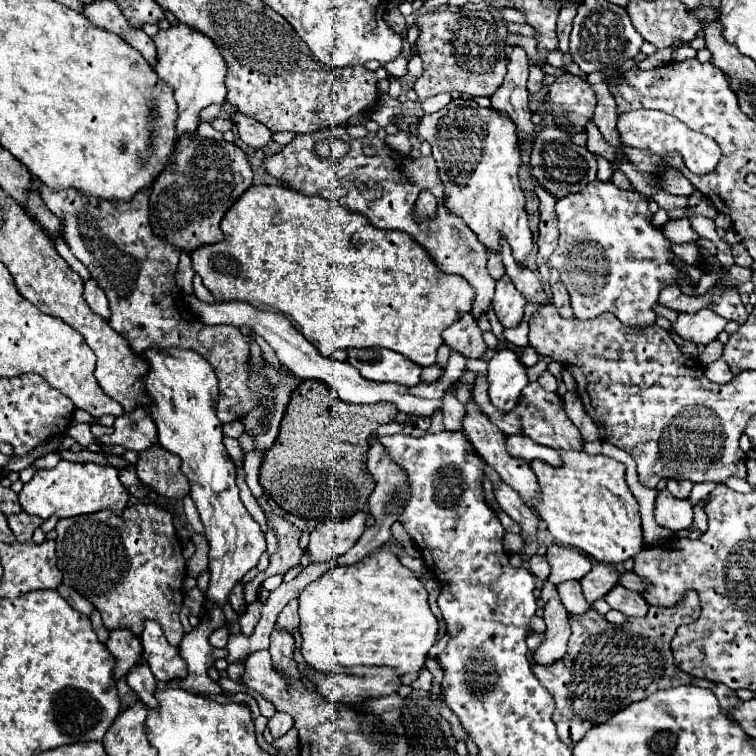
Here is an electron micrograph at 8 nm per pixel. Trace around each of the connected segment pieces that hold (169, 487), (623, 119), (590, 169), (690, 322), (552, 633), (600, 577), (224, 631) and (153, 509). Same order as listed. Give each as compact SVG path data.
M160 445L140 453L136 475L146 487L168 501L184 499L190 491L188 479L180 471L180 459Z
M640 109L640 111L630 111L618 117L618 133L622 143L638 147L638 149L648 149L656 155L666 155L672 151L678 151L684 159L684 163L718 163L720 159L720 147L712 143L712 139L708 139L702 133L690 131L682 121L678 121L676 117L662 113L662 111L654 111L654 109Z
M546 127L536 133L530 165L532 165L530 175L538 181L540 187L550 191L550 195L554 195L556 199L562 199L570 193L580 191L586 183L596 179L596 169L598 169L596 157L586 147L572 143L570 135L562 133L558 127Z
M700 309L696 313L678 313L678 319L670 325L670 331L696 345L708 345L724 331L726 323L728 321L712 309Z
M544 581L542 601L544 601L542 619L546 623L546 631L540 647L534 651L534 661L540 665L552 665L554 661L566 655L570 623L568 623L568 611L560 603L556 585L552 585L550 581Z
M596 563L590 573L586 577L580 579L582 585L582 593L586 597L586 601L590 603L590 607L594 605L594 601L602 599L614 585L618 585L618 571L612 565L602 565Z
M226 626L214 631L210 637L209 641L212 646L216 648L225 648L229 638L229 631Z
M136 503L124 509L124 515L114 515L112 511L98 511L82 517L60 519L56 525L56 557L58 569L64 575L64 585L74 587L80 595L84 595L102 615L102 621L108 631L112 629L130 629L136 637L140 637L144 619L152 619L160 623L166 639L178 647L184 631L178 619L182 607L182 581L186 577L186 559L182 557L182 545L172 525L172 513L152 505L152 503Z

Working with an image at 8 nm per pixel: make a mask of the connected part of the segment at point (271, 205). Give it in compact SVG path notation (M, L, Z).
M252 185L224 215L222 231L224 231L222 243L198 247L192 253L192 269L202 277L204 287L208 287L208 291L218 301L246 301L256 309L288 315L290 319L294 319L294 327L310 343L314 343L324 357L330 357L336 349L348 349L348 347L386 347L386 349L392 349L396 353L402 353L404 357L418 363L420 367L430 367L436 361L438 347L444 343L442 331L446 327L450 327L454 321L458 321L464 313L470 313L472 305L474 305L474 289L470 287L470 283L458 275L444 275L438 267L434 267L436 263L428 257L428 253L408 233L404 235L402 231L376 229L374 225L370 225L370 221L364 215L348 211L348 209L340 207L338 203L326 201L322 197L306 197L306 195L300 195L300 193L286 189L286 187Z

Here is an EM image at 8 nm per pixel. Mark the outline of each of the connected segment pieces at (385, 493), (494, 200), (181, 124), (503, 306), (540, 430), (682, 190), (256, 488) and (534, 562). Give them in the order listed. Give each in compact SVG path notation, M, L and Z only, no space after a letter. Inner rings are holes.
M374 439L372 443L370 443L370 451L368 451L368 471L372 473L372 477L374 477L374 481L376 481L376 489L374 489L374 493L370 495L370 515L376 519L376 523L374 523L374 527L370 527L370 529L366 529L366 535L362 535L360 539L358 539L358 543L346 553L346 555L342 555L336 563L340 563L340 565L354 565L356 561L360 561L364 555L368 555L370 551L374 551L374 549L378 549L378 547L382 547L388 539L390 539L390 527L392 527L392 523L398 519L398 515L402 513L402 507L408 503L408 497L410 497L410 487L408 487L408 483L406 483L406 473L402 473L402 469L386 455L386 451L382 449L382 445L380 445L380 441L378 439Z
M452 99L444 109L432 115L424 115L418 123L418 135L430 143L432 157L438 165L438 175L444 185L444 205L448 213L460 217L478 237L478 241L492 253L500 253L500 239L506 239L514 259L524 265L526 255L532 251L532 233L528 229L528 215L524 211L524 193L518 183L520 151L516 139L516 127L510 119L500 117L490 107L480 107L474 99Z
M176 23L170 25L164 31L158 31L152 37L156 51L158 51L158 63L154 71L158 77L174 89L174 99L178 101L178 121L176 121L176 135L182 137L184 133L192 133L198 127L198 113L212 105L212 103L224 103L226 97L226 87L224 87L224 77L226 77L226 63L214 45L214 41L208 35L202 35L200 31Z
M506 275L500 281L496 281L496 293L494 293L492 309L494 309L498 321L502 323L504 329L516 327L522 321L524 305L526 305L526 301L522 299L522 295L514 287L514 283L510 283L510 279L506 279Z
M478 377L474 383L474 401L478 403L478 407L482 407L482 413L488 415L488 419L504 433L504 435L528 435L532 441L552 447L552 449L574 449L580 451L582 449L582 435L578 431L578 427L566 417L564 407L562 407L562 399L558 393L548 393L544 391L538 383L528 383L520 395L518 405L514 407L514 411L510 413L500 413L498 409L494 409L494 405L488 399L488 381L486 377Z
M664 169L660 175L660 185L662 189L666 189L668 193L672 195L684 195L684 197L690 197L696 189L694 185L676 169Z
M250 451L246 453L246 459L244 459L244 471L246 471L246 483L252 491L254 497L260 497L264 495L264 489L258 481L258 469L260 469L260 453L258 451Z
M534 555L532 559L530 559L530 573L534 575L534 577L538 577L538 579L546 579L548 577L548 573L550 573L550 565L548 565L548 561L542 557L542 555Z

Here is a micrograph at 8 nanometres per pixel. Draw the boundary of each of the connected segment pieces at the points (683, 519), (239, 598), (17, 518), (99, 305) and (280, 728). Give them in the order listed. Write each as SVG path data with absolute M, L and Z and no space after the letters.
M668 489L658 491L656 501L654 501L654 517L660 527L680 531L688 529L692 525L694 513L692 513L692 503L676 499L668 493Z
M236 583L236 585L232 587L232 591L230 591L230 603L232 603L232 609L234 609L236 613L240 613L240 615L242 615L242 611L240 611L242 603L244 603L244 593L242 593L242 583Z
M24 511L8 515L7 520L10 523L10 529L14 537L16 537L16 541L20 541L20 543L26 543L28 539L32 539L35 529L44 522L40 517L32 516Z
M88 279L90 283L84 285L84 297L86 297L86 303L90 305L90 309L100 315L102 319L108 319L110 317L110 309L108 309L108 299L104 295L104 291L98 287L98 283L94 279Z
M276 711L274 717L268 719L268 729L270 729L270 735L272 735L274 739L286 735L286 733L292 729L292 725L294 725L294 721L290 719L288 713L278 713L278 711Z

